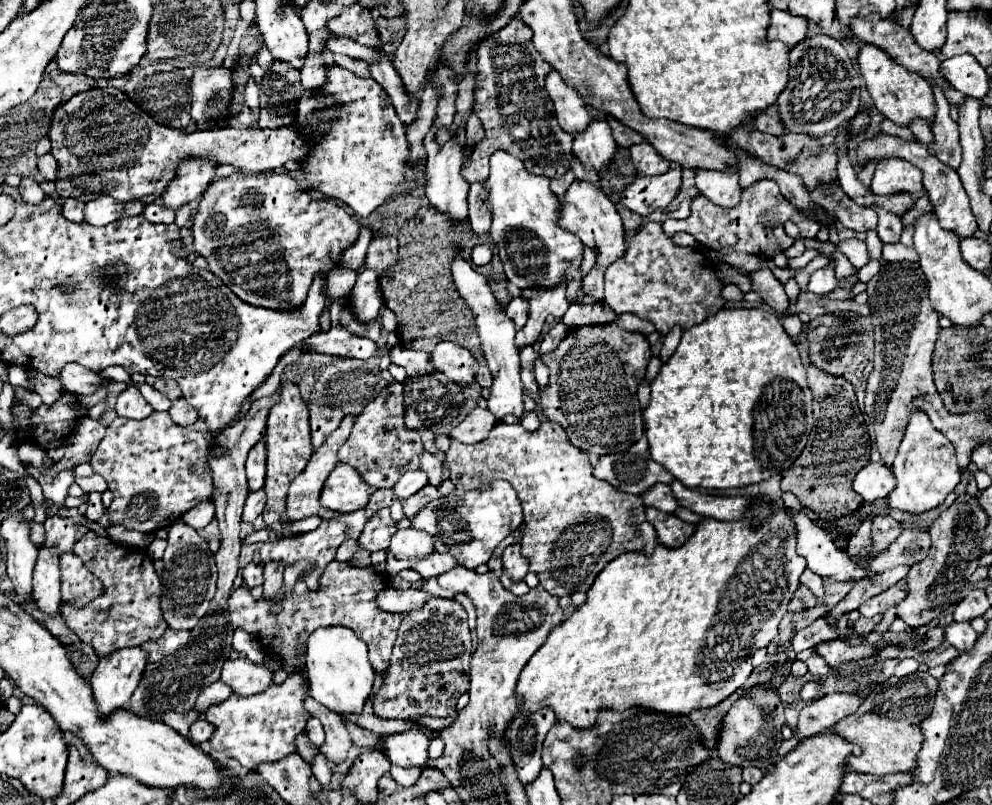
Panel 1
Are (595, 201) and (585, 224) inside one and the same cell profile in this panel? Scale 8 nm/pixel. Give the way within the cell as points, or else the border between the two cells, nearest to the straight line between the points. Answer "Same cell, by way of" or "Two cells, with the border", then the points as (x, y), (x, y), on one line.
Same cell, by way of (591, 214)

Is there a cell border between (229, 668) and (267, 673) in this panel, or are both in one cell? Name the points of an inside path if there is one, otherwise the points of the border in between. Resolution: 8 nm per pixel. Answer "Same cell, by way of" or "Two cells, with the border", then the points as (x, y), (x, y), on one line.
Same cell, by way of (248, 671)

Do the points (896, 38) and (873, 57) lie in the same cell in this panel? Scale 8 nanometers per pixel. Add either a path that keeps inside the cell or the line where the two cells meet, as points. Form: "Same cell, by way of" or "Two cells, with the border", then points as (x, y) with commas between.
Two cells, with the border (864, 43), (880, 48), (897, 64), (900, 64), (900, 67), (930, 82)

